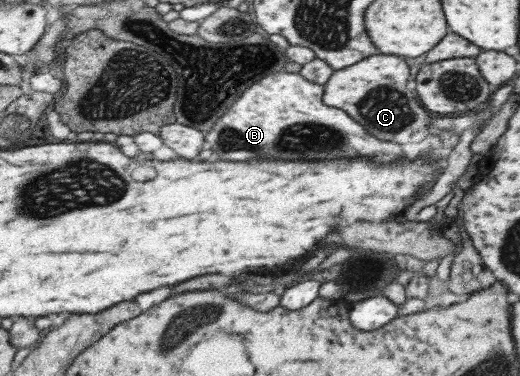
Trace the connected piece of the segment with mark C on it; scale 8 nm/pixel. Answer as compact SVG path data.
M375 54L349 67L334 70L323 85L322 102L327 107L336 107L347 113L351 119L381 141L399 143L417 143L427 135L430 120L421 108L420 102L413 97L413 91L407 89L410 69L399 56Z

